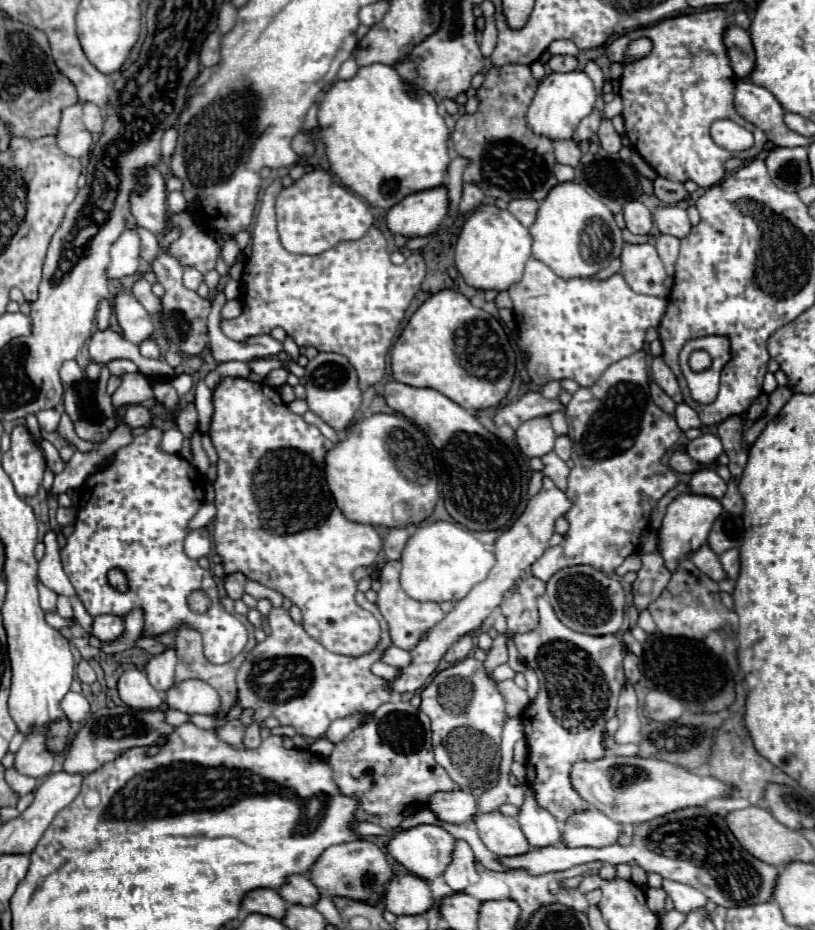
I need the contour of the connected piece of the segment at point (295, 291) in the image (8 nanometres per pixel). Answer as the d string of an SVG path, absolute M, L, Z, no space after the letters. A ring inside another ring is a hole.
M274 180L260 200L262 204L252 232L252 254L246 260L246 268L242 272L242 302L246 310L238 318L222 320L222 332L232 340L246 340L248 336L268 334L272 328L282 328L290 338L294 338L300 348L314 346L318 352L344 354L358 372L360 388L366 390L384 378L388 348L400 322L404 320L410 300L420 290L420 284L426 276L426 262L420 252L412 252L402 266L392 264L386 250L386 240L376 226L372 226L360 240L340 242L336 248L326 250L318 256L290 254L280 244L276 232L274 202L280 190L282 182Z

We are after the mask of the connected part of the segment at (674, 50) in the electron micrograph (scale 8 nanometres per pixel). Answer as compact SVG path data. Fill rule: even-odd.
M724 10L690 12L666 18L654 26L630 30L606 48L610 62L622 62L628 42L640 36L648 36L654 42L654 48L646 58L624 66L620 96L624 102L622 116L630 144L662 178L674 182L692 180L700 188L710 188L724 180L724 164L730 158L750 162L766 144L766 134L744 120L734 108L736 76L724 44L724 32L730 24L730 14ZM722 118L734 120L754 134L756 142L752 150L728 152L714 144L710 138L710 124Z

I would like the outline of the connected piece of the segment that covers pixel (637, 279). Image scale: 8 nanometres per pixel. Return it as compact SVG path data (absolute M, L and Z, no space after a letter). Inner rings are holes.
M652 242L638 246L626 244L620 258L622 258L620 274L634 292L668 298L668 290L664 286L666 272Z

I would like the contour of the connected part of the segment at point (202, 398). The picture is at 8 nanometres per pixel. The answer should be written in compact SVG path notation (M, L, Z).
M198 380L196 384L196 410L198 410L198 430L206 432L210 426L210 418L212 418L212 390L204 384L204 380Z

